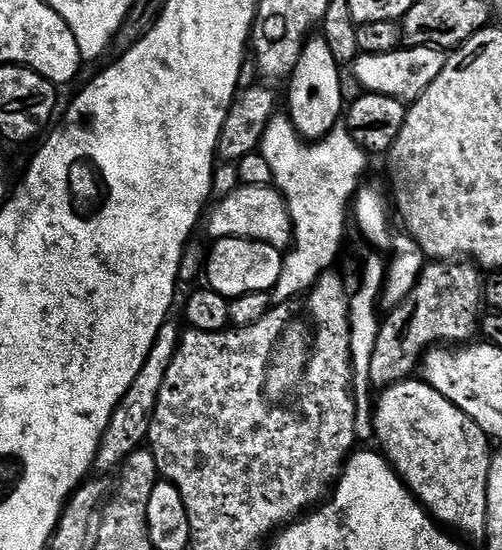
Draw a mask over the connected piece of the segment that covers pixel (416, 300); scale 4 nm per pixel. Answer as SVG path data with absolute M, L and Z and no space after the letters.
M434 261L423 268L416 287L398 305L385 314L384 320L378 327L376 347L372 351L372 363L368 370L370 381L377 387L396 385L399 381L405 381L411 376L410 373L419 368L420 358L427 351L435 347L454 347L459 343L466 343L476 333L476 326L480 321L478 308L484 305L484 277L473 264L470 263L447 263Z

